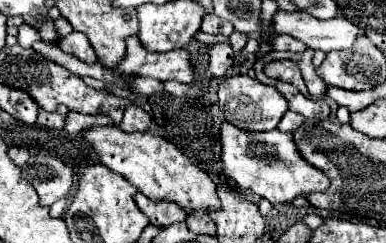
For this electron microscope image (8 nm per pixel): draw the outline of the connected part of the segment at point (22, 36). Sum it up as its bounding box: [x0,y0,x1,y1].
[18,25,40,47]

